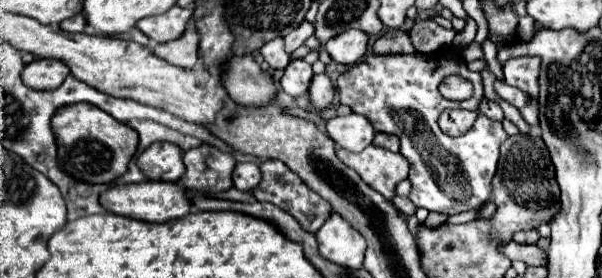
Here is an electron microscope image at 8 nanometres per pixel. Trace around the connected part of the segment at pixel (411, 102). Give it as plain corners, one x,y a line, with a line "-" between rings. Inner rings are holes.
413,53
413,55
387,55
387,57
371,55
363,63
349,67
349,71
337,79
337,87
339,87
339,95
341,95
343,105
349,105
355,113
367,117
371,121
371,125
375,127
375,131
393,133
401,139
401,155
411,163
409,179
411,179
413,187
411,187
409,199
417,207
425,207
429,211
441,211
445,215
455,215
461,211
479,209
491,199
491,179
493,179
495,169
497,169
499,147
507,139
507,133
503,131
501,123
491,121
485,115
479,115
477,121
473,123
473,127
461,137
445,135
437,125
439,115
445,109
449,109
451,103
453,103
451,107
473,111
473,109
477,109
477,105
483,97
481,75
471,73
461,57
455,57
449,61
445,57
445,53
435,53
435,55
-
449,75
461,75
463,79
473,83
473,95
467,101
449,101
439,93
441,81

